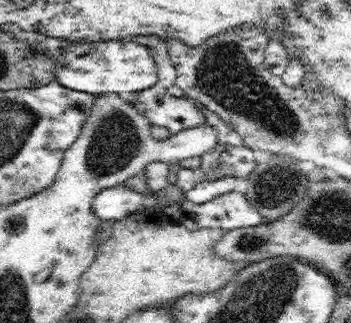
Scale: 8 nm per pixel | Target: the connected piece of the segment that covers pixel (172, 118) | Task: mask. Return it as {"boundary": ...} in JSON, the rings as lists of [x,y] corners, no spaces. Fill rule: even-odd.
{"boundary":[[[143,35],[139,38],[139,41],[150,47],[152,51],[152,57],[154,57],[157,67],[157,80],[154,86],[133,95],[126,95],[126,99],[130,99],[131,104],[133,104],[152,125],[164,126],[164,128],[169,130],[170,134],[177,135],[181,130],[192,128],[192,126],[200,126],[200,124],[207,124],[206,116],[202,113],[202,109],[200,109],[201,105],[193,98],[186,96],[182,98],[174,97],[168,93],[167,89],[175,84],[177,72],[171,63],[169,54],[164,55],[158,50],[157,45],[160,40],[161,39],[156,35]]]}

